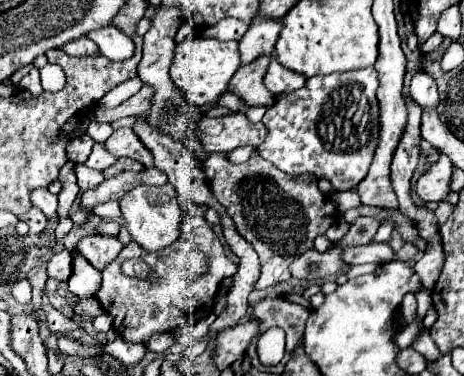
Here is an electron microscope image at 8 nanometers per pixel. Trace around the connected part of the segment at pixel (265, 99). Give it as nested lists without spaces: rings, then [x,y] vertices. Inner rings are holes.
[[[264,54],[264,58],[256,58],[256,62],[240,66],[230,82],[230,92],[244,98],[248,106],[272,106],[274,96],[264,86],[264,70],[270,60],[272,56]]]

